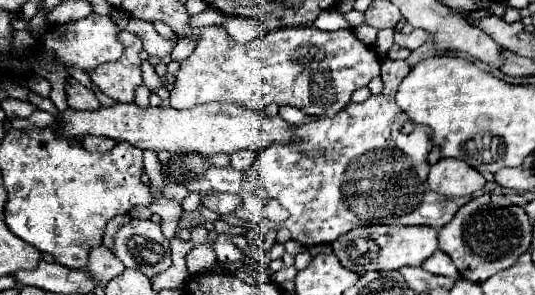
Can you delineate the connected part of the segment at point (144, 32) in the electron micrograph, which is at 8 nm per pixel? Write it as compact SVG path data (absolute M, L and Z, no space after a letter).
M130 18L128 30L130 30L132 34L136 34L136 36L142 38L144 50L148 52L148 56L158 56L158 58L162 58L162 56L170 54L172 48L174 48L174 44L176 44L176 40L178 40L178 38L174 38L172 42L166 42L166 40L154 30L152 24L148 24L148 22L144 22L144 20L138 20L138 18Z

